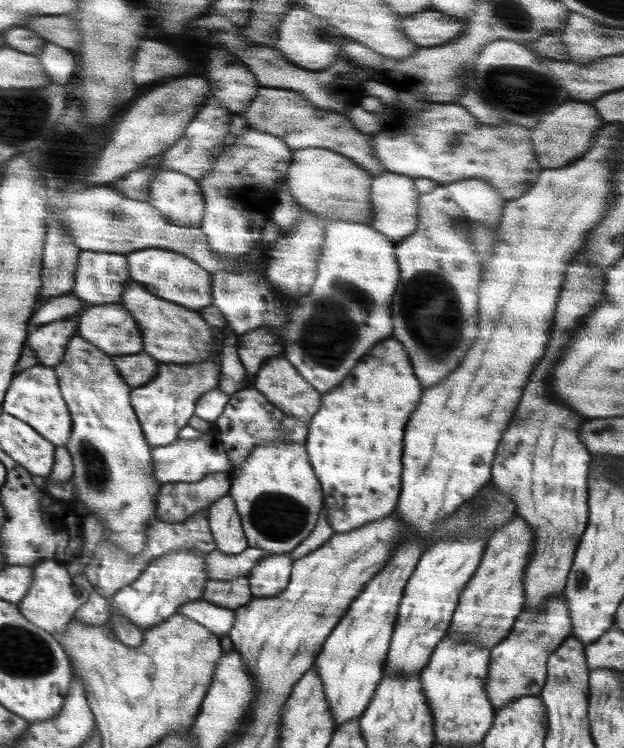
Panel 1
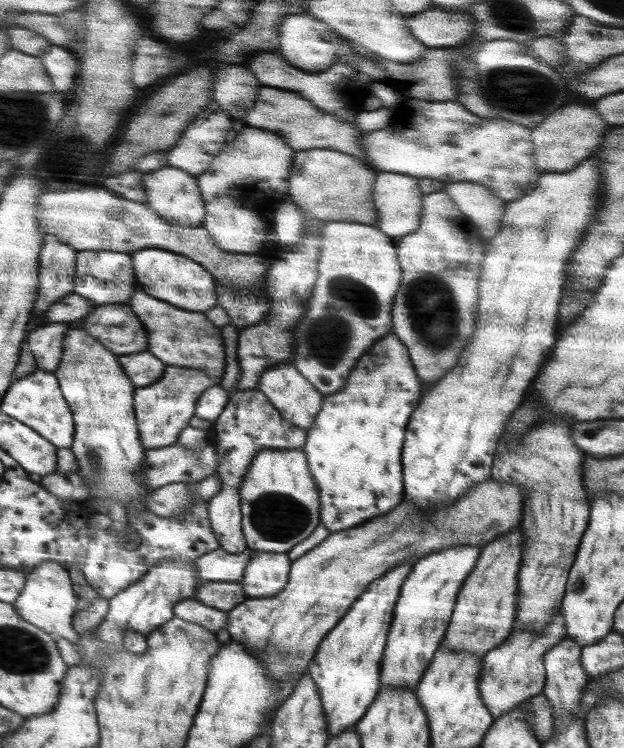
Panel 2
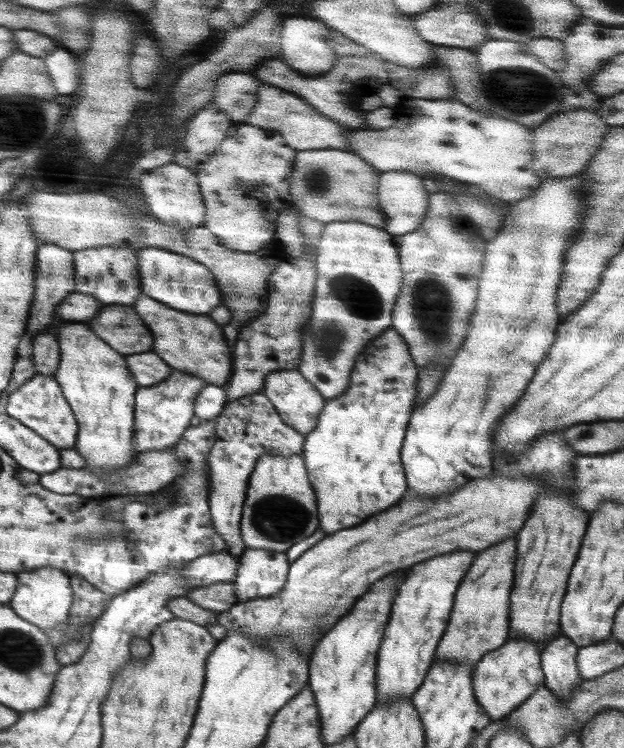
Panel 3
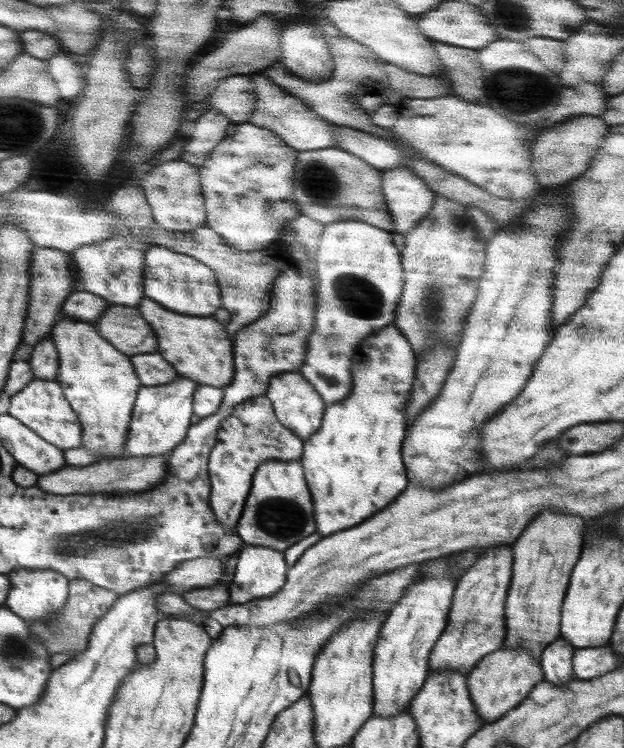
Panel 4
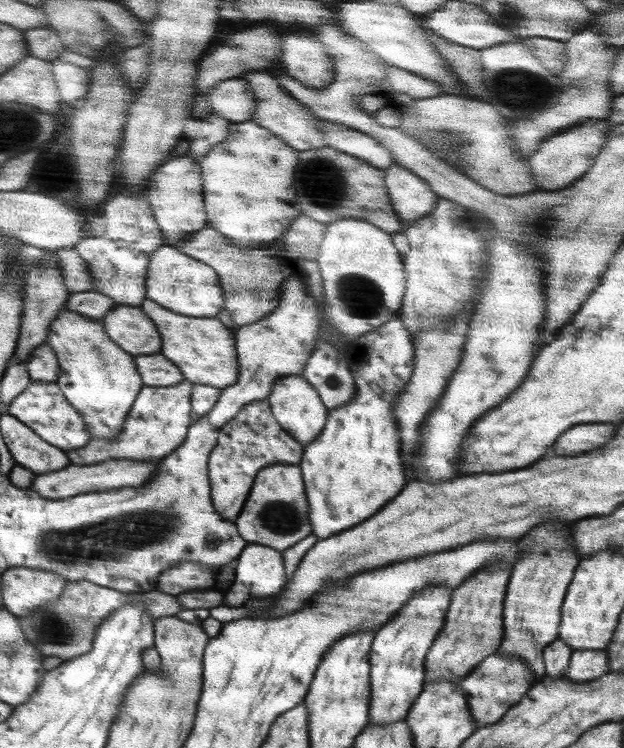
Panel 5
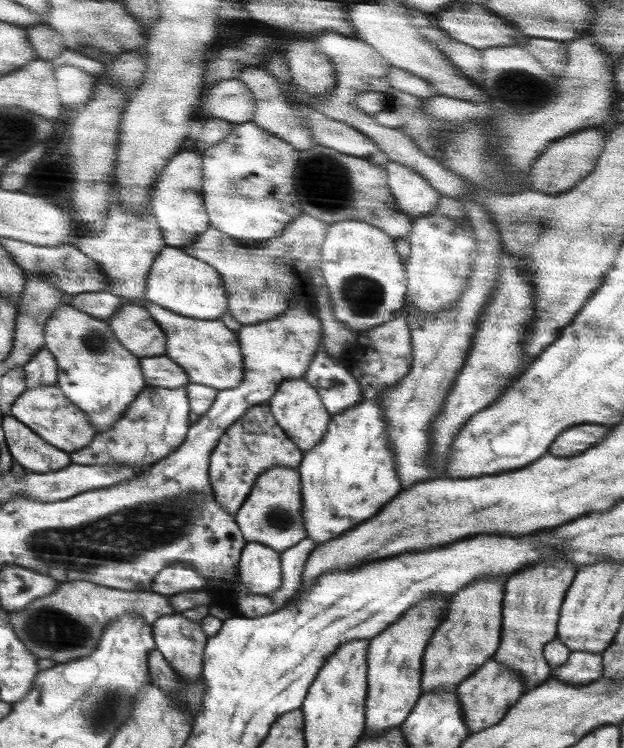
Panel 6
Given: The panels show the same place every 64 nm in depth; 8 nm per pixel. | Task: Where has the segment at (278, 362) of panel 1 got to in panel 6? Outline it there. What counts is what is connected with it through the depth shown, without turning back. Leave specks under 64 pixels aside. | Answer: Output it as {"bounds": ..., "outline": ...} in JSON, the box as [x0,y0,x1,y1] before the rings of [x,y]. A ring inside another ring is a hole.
{"bounds":[268,378,332,452],"outline":[[[300,378],[285,380],[278,387],[277,394],[268,403],[277,423],[285,429],[290,439],[298,444],[302,452],[312,449],[316,443],[320,443],[322,438],[325,438],[332,414],[325,407],[317,388],[314,388],[314,385],[311,385],[309,381]]]}

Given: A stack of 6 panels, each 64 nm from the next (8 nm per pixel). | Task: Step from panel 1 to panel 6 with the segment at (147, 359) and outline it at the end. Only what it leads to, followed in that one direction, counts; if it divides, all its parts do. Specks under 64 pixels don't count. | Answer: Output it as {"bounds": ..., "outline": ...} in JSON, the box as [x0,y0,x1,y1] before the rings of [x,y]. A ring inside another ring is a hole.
{"bounds":[142,354,190,389],"outline":[[[168,354],[143,357],[142,366],[149,386],[175,389],[190,383],[189,374]]]}

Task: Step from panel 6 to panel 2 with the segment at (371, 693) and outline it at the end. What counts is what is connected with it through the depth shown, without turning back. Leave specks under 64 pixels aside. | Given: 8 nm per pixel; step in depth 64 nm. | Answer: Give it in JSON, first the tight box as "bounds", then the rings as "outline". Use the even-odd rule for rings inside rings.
{"bounds":[381,546,481,687],"outline":[[[452,546],[417,560],[413,572],[402,584],[385,656],[381,663],[381,687],[414,687],[425,674],[445,640],[458,596],[481,558],[480,546]]]}

